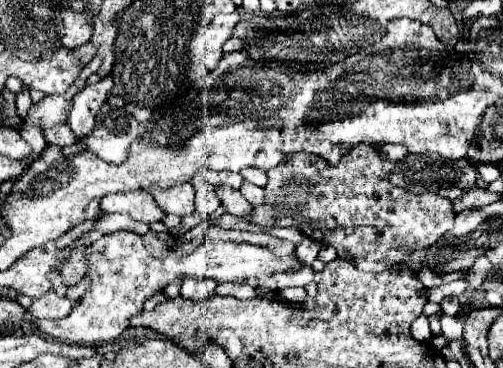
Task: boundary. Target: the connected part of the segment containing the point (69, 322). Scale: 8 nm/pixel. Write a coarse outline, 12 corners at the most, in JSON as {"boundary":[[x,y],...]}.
{"boundary":[[141,235],[87,247],[91,289],[53,339],[117,339],[169,283],[205,277],[281,291],[315,271],[251,243],[211,239],[157,259]]}

